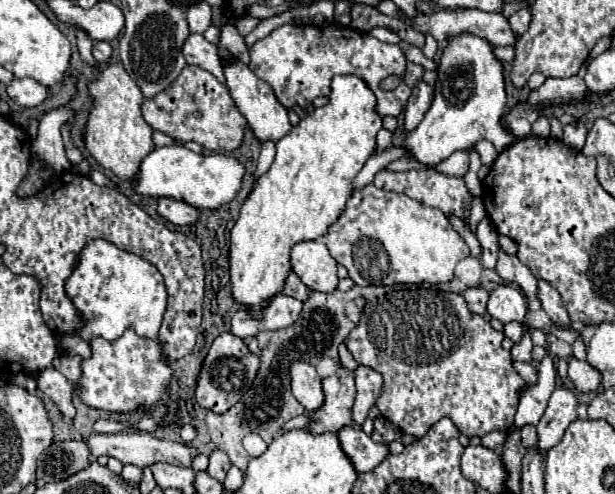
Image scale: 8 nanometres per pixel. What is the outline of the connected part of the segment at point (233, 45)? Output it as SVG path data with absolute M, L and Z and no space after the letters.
M224 26L220 30L222 38L220 38L220 46L230 50L236 58L240 58L244 64L250 64L250 54L248 54L248 46L244 44L242 36L238 34L236 26Z

